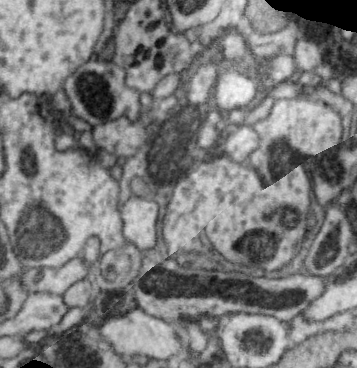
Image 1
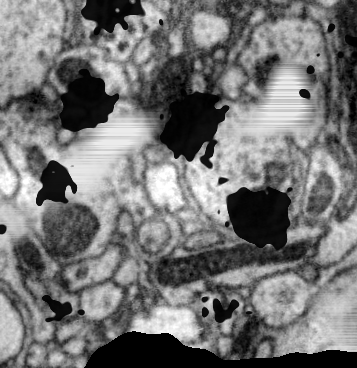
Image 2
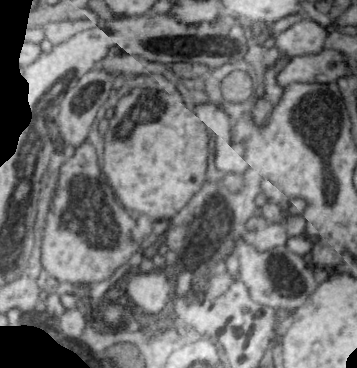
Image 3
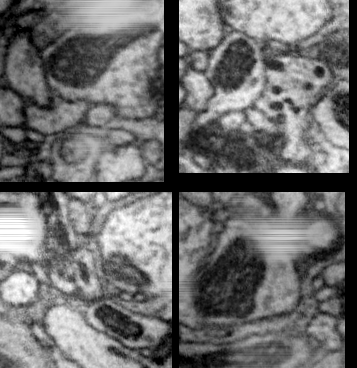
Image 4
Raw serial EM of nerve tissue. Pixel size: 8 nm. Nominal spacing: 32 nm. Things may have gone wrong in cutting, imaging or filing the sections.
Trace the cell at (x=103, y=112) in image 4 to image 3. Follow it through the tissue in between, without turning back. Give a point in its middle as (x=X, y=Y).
(x=262, y=108)

